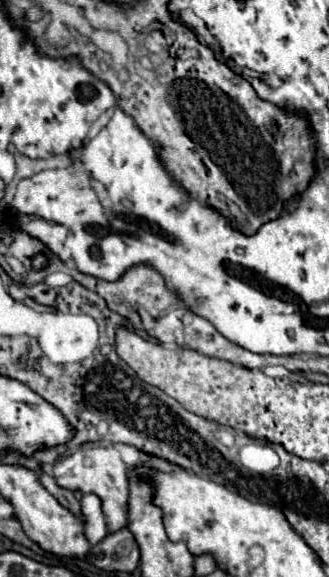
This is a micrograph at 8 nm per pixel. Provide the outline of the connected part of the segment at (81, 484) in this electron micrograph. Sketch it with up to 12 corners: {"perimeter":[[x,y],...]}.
{"perimeter":[[113,448],[53,464],[65,490],[101,498],[109,532],[127,528],[127,466]]}

